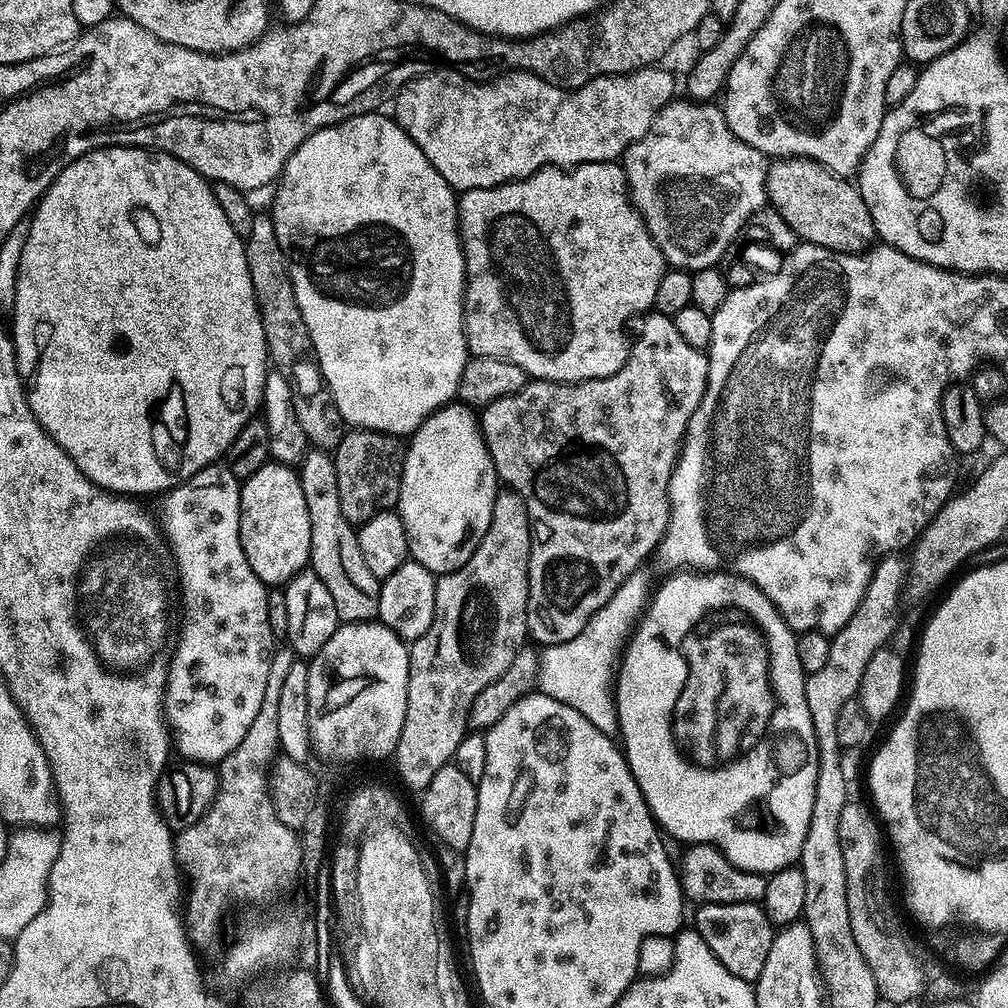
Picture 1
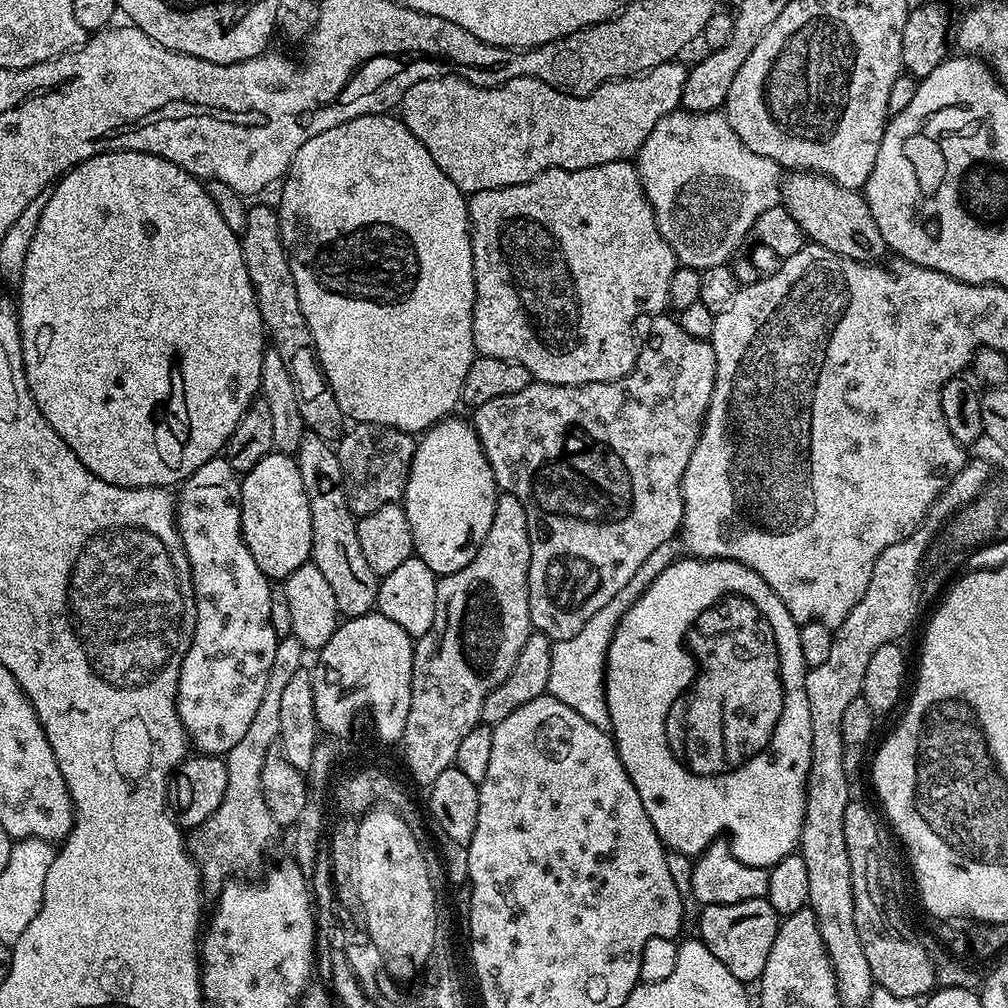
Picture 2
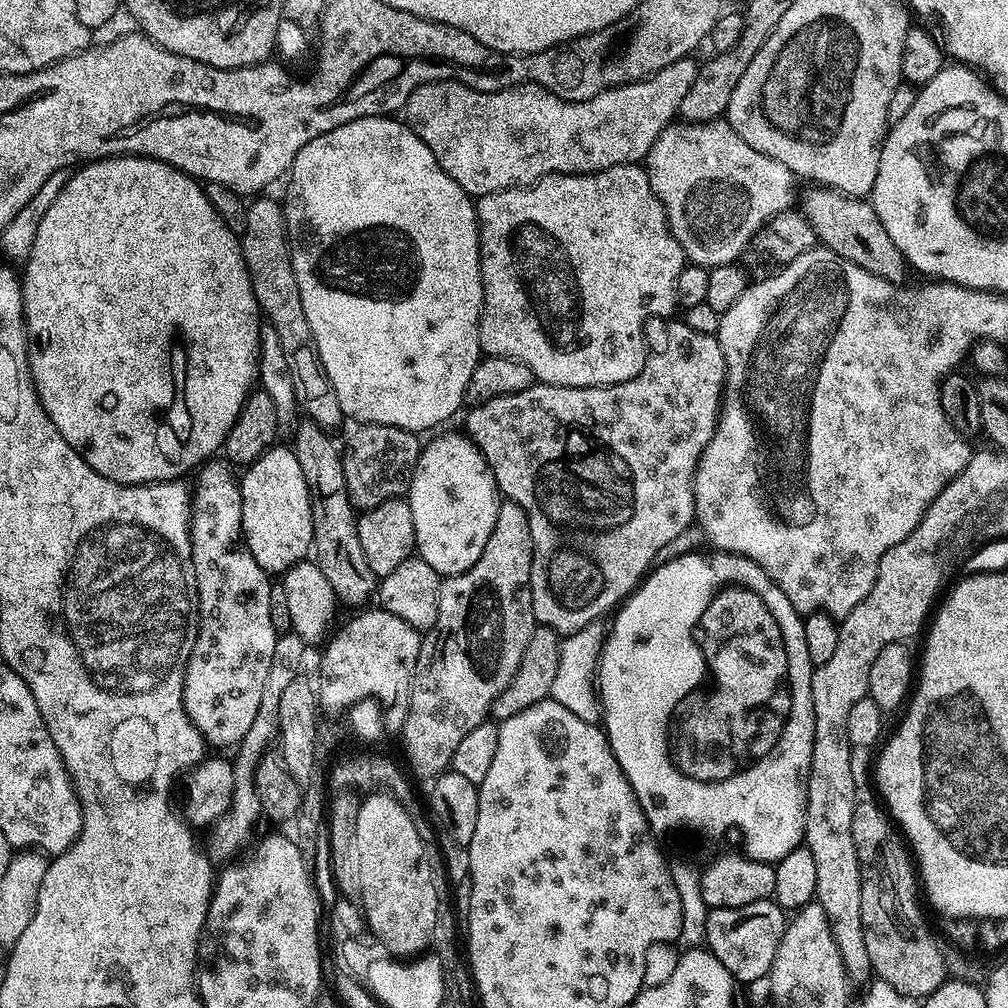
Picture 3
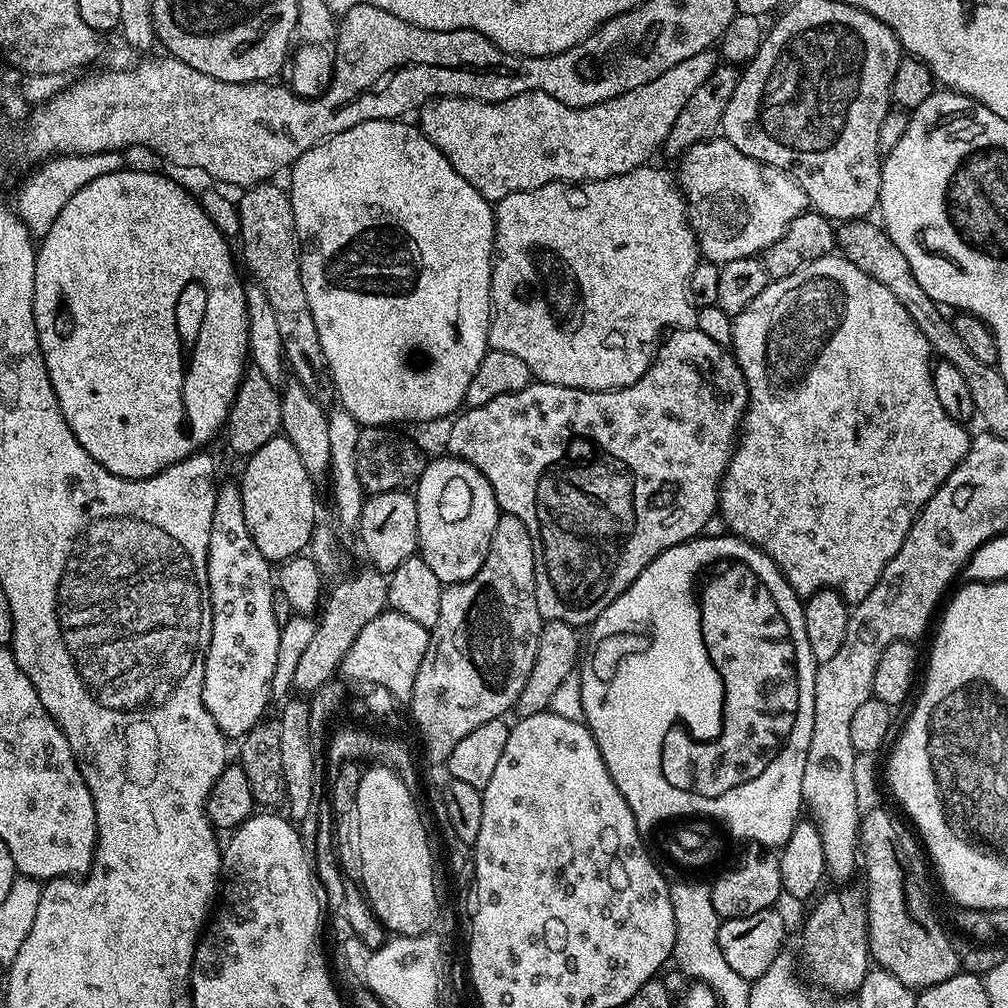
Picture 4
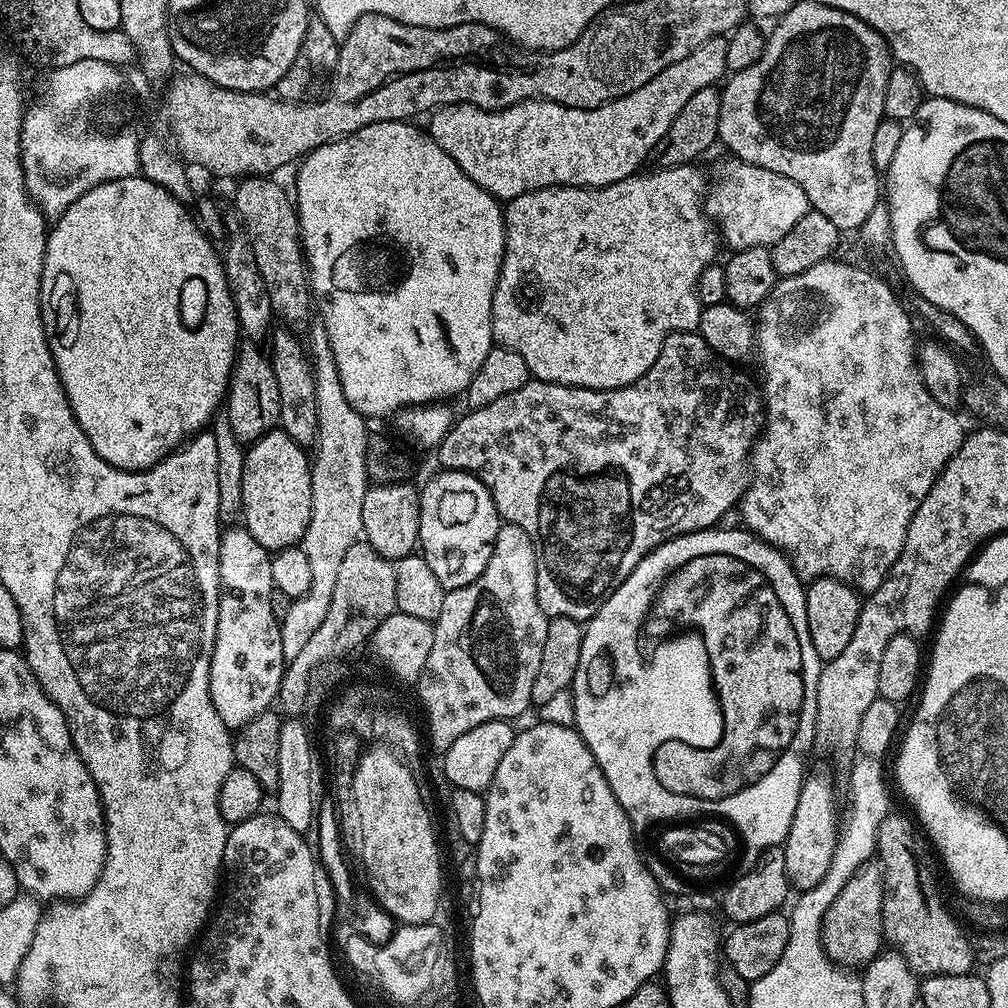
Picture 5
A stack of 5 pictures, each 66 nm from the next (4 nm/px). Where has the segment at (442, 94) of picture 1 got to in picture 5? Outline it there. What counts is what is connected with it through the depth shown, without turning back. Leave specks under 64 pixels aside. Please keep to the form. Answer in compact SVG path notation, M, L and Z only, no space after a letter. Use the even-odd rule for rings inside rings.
M715 36L702 42L702 46L686 54L682 62L674 62L674 66L666 66L662 74L650 78L646 86L597 108L571 108L553 100L523 100L498 112L473 104L444 104L427 117L426 131L438 146L442 146L442 150L446 150L446 154L450 154L450 158L454 158L454 162L458 162L466 178L500 202L513 200L539 188L553 188L556 184L605 188L614 182L622 182L622 178L637 175L642 168L640 163L655 153L658 142L666 130L670 130L674 118L678 118L678 110L682 110L698 90L719 85L725 79L728 39L728 36Z

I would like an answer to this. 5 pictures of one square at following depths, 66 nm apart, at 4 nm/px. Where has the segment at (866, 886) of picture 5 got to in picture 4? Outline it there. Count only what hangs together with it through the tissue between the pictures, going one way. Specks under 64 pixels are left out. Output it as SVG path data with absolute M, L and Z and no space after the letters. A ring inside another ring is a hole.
M856 888L850 889L848 896L826 892L815 901L817 904L804 924L804 960L826 987L836 991L833 993L856 994L870 971L866 896Z

